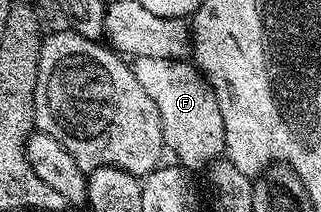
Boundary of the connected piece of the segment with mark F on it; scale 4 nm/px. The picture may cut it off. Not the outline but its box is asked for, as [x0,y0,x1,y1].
[132,57,226,171]

